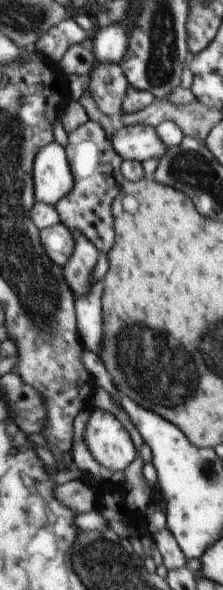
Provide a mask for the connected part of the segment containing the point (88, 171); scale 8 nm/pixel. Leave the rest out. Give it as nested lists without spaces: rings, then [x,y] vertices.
[[[89,119],[75,131],[67,133],[67,145],[64,148],[73,175],[73,189],[63,199],[59,199],[54,206],[55,210],[61,217],[62,225],[68,229],[77,229],[98,251],[107,253],[115,241],[111,205],[119,195],[124,181],[120,171],[124,160],[115,152],[112,142],[107,139],[107,133],[95,120]]]

